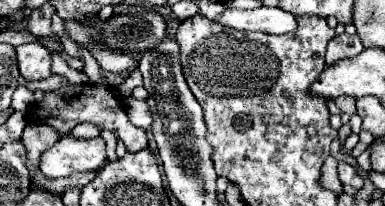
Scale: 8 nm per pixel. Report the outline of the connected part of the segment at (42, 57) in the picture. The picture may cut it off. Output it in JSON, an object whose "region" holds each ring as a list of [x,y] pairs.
{"region":[[[22,44],[16,46],[16,60],[20,74],[26,80],[44,80],[48,78],[50,72],[50,52],[42,44]]]}

